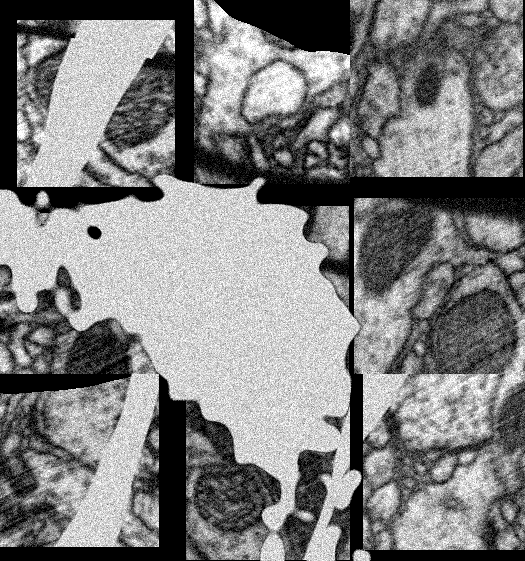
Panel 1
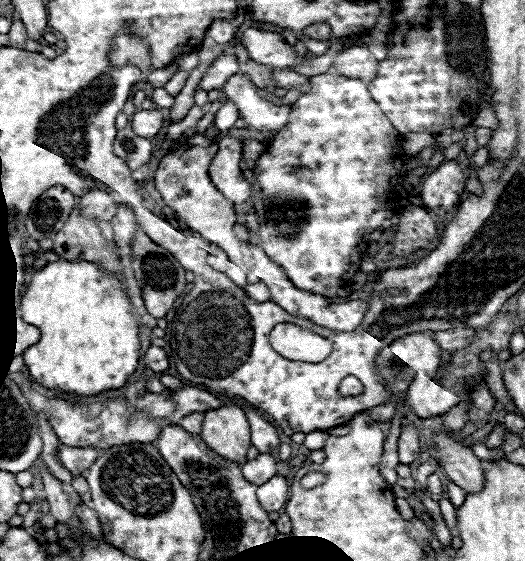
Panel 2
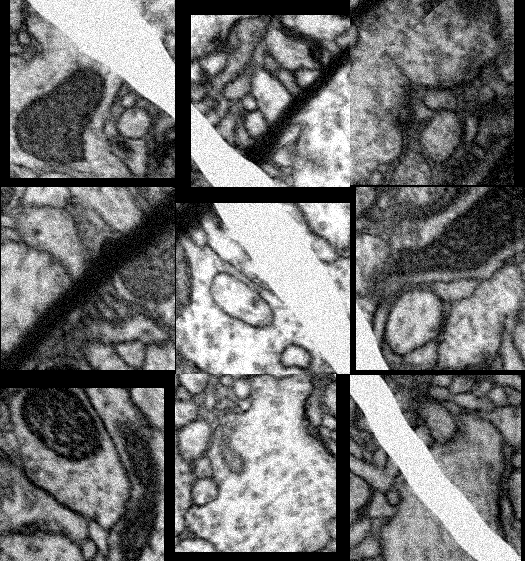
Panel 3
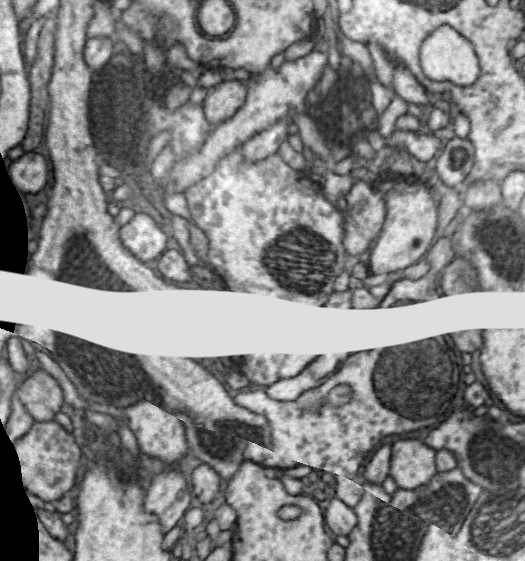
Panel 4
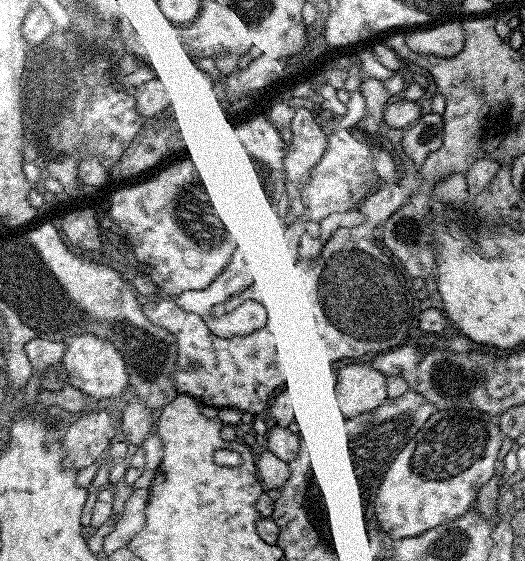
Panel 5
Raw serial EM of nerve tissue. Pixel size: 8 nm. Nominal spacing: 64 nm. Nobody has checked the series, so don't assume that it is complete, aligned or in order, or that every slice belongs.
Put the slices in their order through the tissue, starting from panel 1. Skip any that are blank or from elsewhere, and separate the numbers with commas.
1, 4, 5, 2, 3

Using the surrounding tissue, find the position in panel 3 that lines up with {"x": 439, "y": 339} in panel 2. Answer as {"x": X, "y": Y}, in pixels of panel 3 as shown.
{"x": 447, "y": 292}

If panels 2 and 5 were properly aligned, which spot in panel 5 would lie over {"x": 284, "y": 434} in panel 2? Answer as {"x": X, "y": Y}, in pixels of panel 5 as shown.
{"x": 259, "y": 413}

